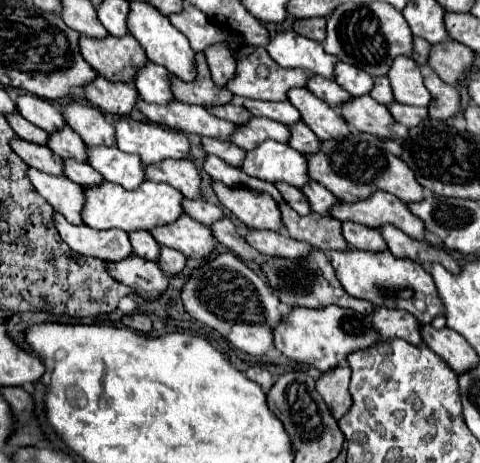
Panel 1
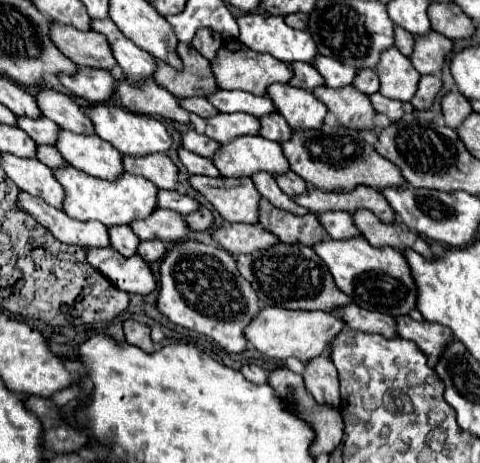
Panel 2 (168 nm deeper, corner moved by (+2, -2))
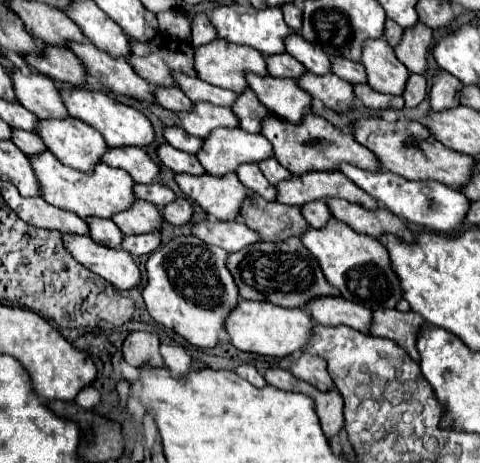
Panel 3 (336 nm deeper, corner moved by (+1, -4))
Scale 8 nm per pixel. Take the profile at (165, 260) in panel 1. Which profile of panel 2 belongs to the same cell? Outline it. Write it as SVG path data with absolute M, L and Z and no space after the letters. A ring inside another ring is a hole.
M152 239L152 241L140 241L138 245L138 255L144 261L160 261L160 257L166 253L166 247L162 241Z

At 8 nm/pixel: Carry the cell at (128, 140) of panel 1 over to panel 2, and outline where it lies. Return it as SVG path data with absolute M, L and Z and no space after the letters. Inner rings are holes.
M98 103L98 105L86 107L84 113L92 121L96 135L112 143L122 155L148 155L148 153L158 153L158 151L162 153L162 151L168 151L172 145L172 139L166 127L154 117L138 115L120 105L112 105L112 103Z

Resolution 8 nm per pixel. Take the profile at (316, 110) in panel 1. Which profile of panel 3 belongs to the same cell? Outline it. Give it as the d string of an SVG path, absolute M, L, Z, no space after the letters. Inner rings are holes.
M247 75L247 81L257 99L279 119L301 123L311 107L311 95L307 95L293 79Z

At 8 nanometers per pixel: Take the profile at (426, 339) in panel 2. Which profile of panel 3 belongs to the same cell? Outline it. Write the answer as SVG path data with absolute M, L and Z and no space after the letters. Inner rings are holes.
M377 309L373 313L371 335L393 339L397 345L407 349L411 359L419 363L419 351L415 341L423 327L425 327L425 319L413 311L401 313L397 309Z

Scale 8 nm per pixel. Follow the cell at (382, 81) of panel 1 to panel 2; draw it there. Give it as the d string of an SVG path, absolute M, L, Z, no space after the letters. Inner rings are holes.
M360 69L356 71L356 77L354 77L354 83L352 83L358 91L366 93L366 95L372 95L380 89L380 81L378 81L378 75L372 71L372 69Z

